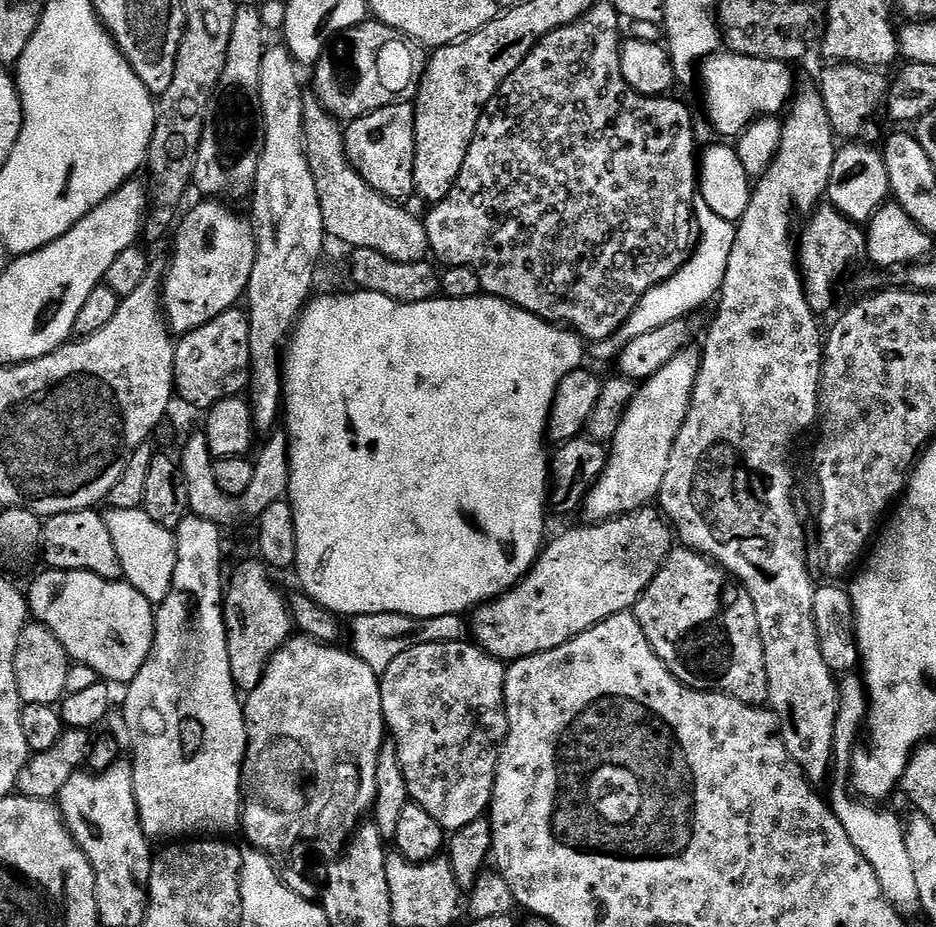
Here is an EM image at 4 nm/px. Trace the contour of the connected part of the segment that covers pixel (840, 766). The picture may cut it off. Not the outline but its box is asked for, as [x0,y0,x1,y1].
[830,674,918,910]

